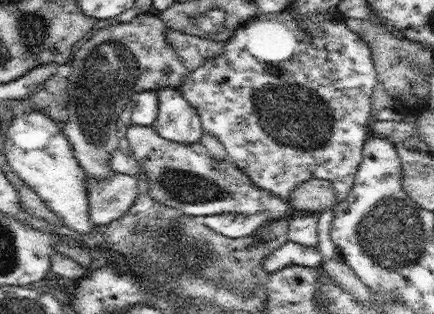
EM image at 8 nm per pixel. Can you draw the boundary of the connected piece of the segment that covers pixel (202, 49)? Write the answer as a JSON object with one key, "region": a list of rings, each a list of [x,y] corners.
{"region":[[[170,28],[165,37],[190,72],[203,65],[205,60],[222,54],[225,45],[206,36],[190,35]]]}

